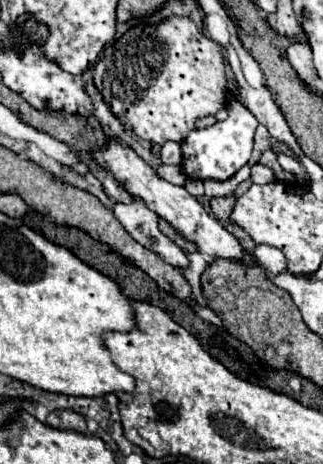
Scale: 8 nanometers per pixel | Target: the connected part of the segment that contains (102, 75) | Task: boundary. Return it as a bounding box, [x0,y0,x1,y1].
[94,17,226,145]

